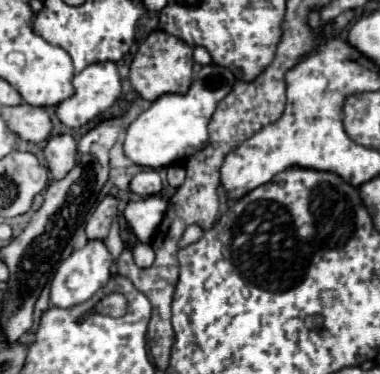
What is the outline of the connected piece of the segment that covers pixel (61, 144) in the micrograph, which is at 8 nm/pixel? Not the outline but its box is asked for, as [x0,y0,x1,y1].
[44,134,76,180]

